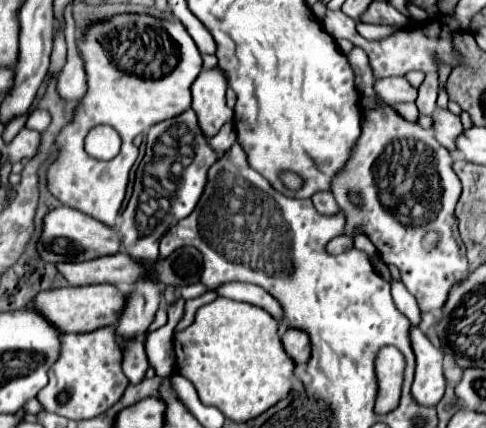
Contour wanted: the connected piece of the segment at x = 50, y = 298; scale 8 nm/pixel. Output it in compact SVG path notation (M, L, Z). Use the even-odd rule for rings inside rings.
M87 285L87 287L63 287L41 291L29 307L43 315L61 333L89 333L105 325L113 325L125 305L125 295L115 285Z

